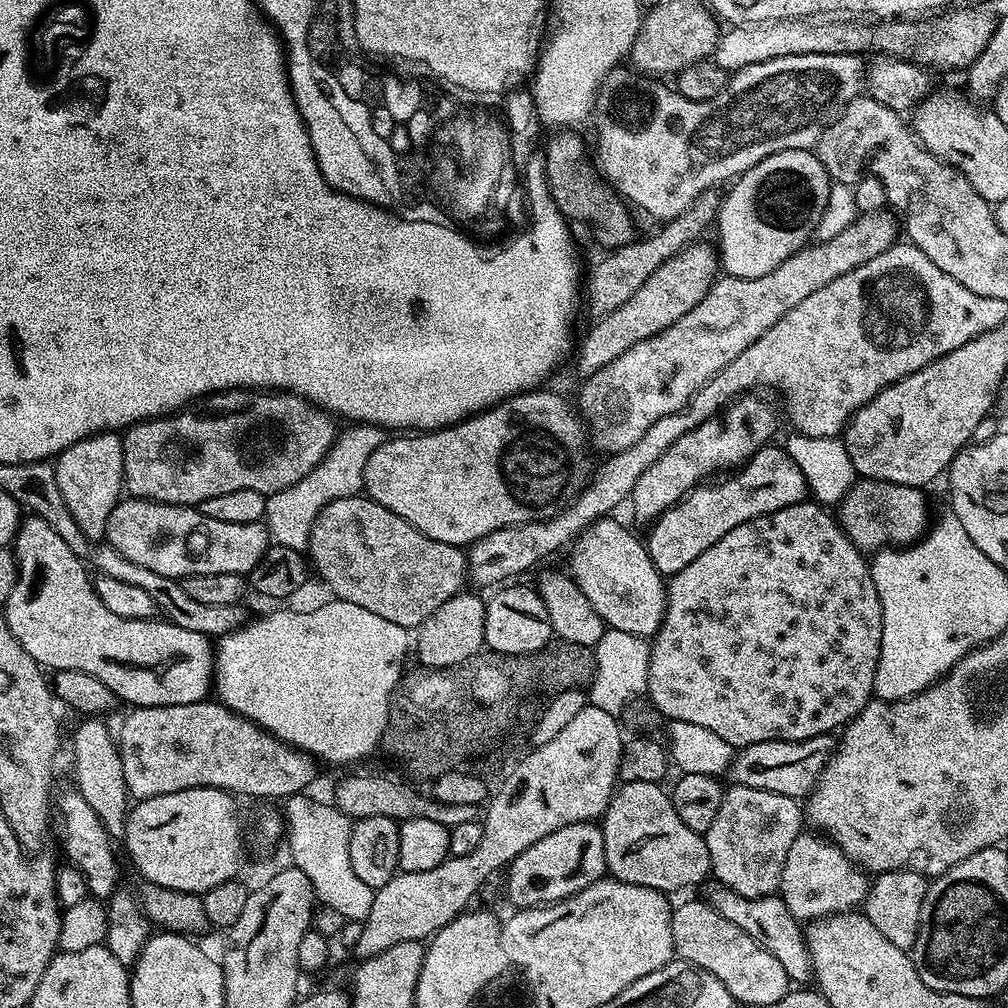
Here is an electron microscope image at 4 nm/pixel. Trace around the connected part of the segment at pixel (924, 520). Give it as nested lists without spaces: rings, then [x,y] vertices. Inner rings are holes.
[[[861,479],[849,488],[840,501],[838,523],[850,542],[854,542],[854,546],[865,554],[875,553],[885,546],[914,544],[930,527],[928,500],[923,494],[920,488]]]

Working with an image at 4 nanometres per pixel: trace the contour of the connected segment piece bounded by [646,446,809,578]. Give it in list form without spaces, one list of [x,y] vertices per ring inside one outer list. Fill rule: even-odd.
[[[772,447],[759,448],[729,475],[733,475],[729,480],[717,479],[712,482],[717,484],[701,483],[698,490],[689,492],[673,508],[666,509],[657,520],[651,521],[649,528],[652,529],[646,535],[646,547],[661,576],[671,578],[678,574],[678,570],[690,566],[690,562],[694,562],[702,550],[710,550],[710,546],[714,546],[722,534],[734,530],[736,523],[774,514],[786,506],[801,503],[809,495],[806,478],[802,478],[802,470],[798,470],[794,458],[790,458],[783,447]],[[739,500],[740,513],[736,516],[736,503]]]

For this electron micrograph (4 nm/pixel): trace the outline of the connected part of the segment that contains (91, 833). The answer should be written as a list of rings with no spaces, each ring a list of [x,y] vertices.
[[[75,790],[59,793],[54,804],[55,811],[60,814],[60,844],[64,847],[64,856],[71,867],[83,874],[89,893],[96,898],[107,898],[117,891],[120,880],[120,864],[116,861],[116,852],[112,849],[113,841],[108,831],[102,826],[98,814],[82,798],[82,794]]]

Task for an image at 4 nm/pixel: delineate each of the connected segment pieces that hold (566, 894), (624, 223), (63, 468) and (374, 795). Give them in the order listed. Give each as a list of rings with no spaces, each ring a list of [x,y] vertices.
[[[574,822],[554,830],[554,834],[546,834],[546,838],[538,838],[534,846],[526,846],[506,869],[504,892],[513,909],[539,908],[541,904],[556,904],[586,890],[605,872],[603,827],[596,822]]]
[[[558,132],[546,148],[545,179],[551,190],[552,201],[565,219],[596,223],[596,236],[606,250],[627,244],[633,236],[631,211],[621,199],[602,182],[596,182],[596,170],[586,163],[586,146],[576,132]]]
[[[101,432],[79,440],[55,457],[53,468],[55,481],[66,501],[66,510],[70,510],[82,534],[86,534],[89,542],[103,541],[110,514],[124,490],[123,437],[116,432]]]
[[[348,776],[336,784],[336,799],[334,805],[342,814],[351,817],[353,821],[362,818],[378,818],[385,816],[394,821],[410,818],[431,818],[434,822],[442,822],[442,826],[453,828],[458,822],[474,822],[482,816],[481,805],[450,806],[446,802],[438,802],[431,795],[415,792],[388,776]]]

